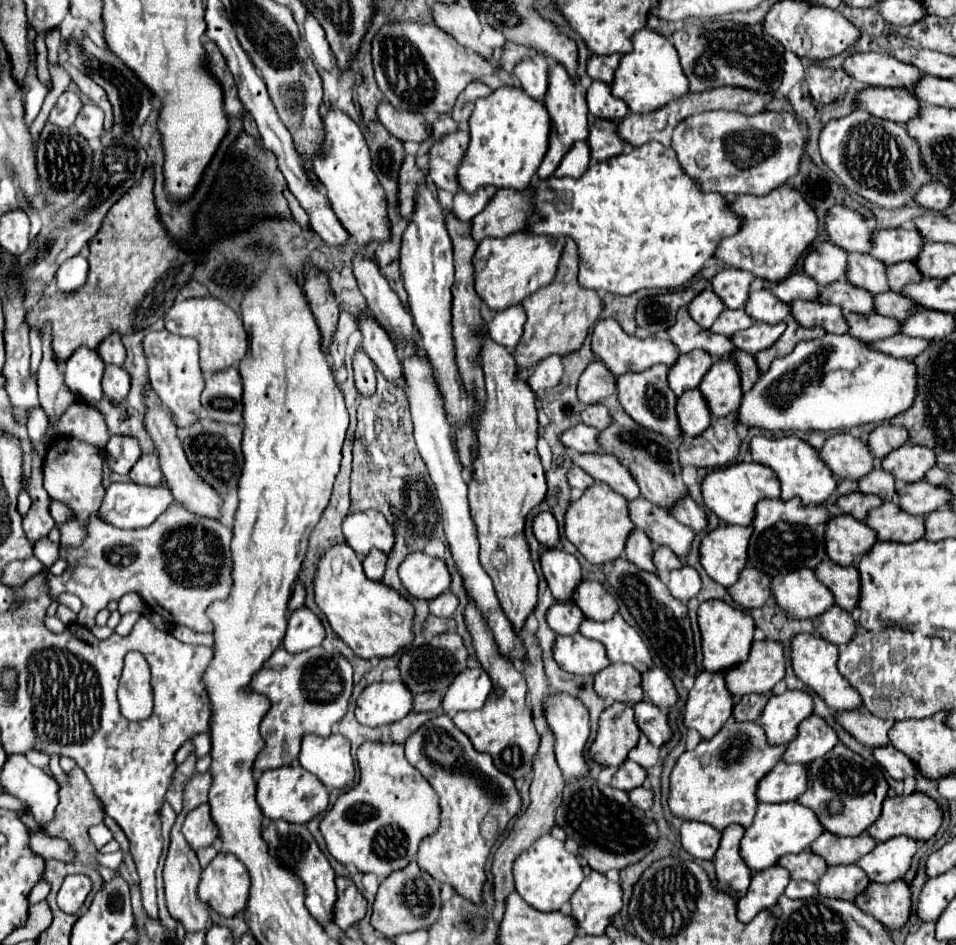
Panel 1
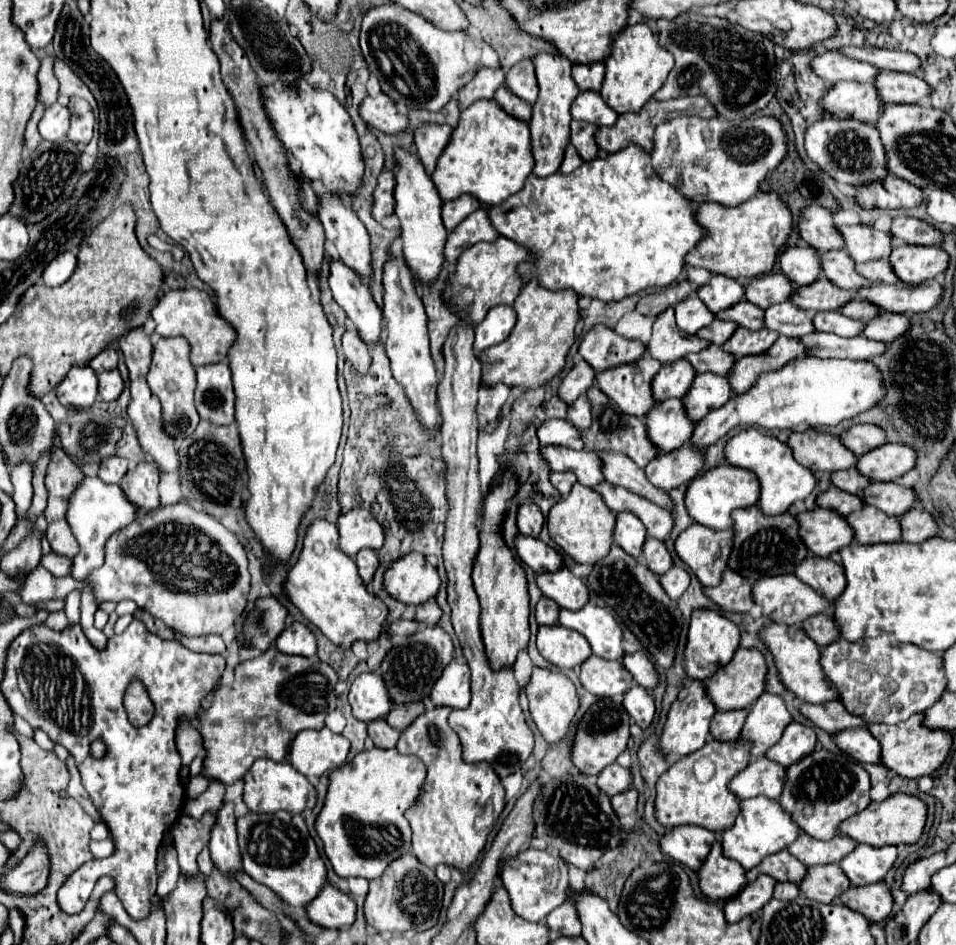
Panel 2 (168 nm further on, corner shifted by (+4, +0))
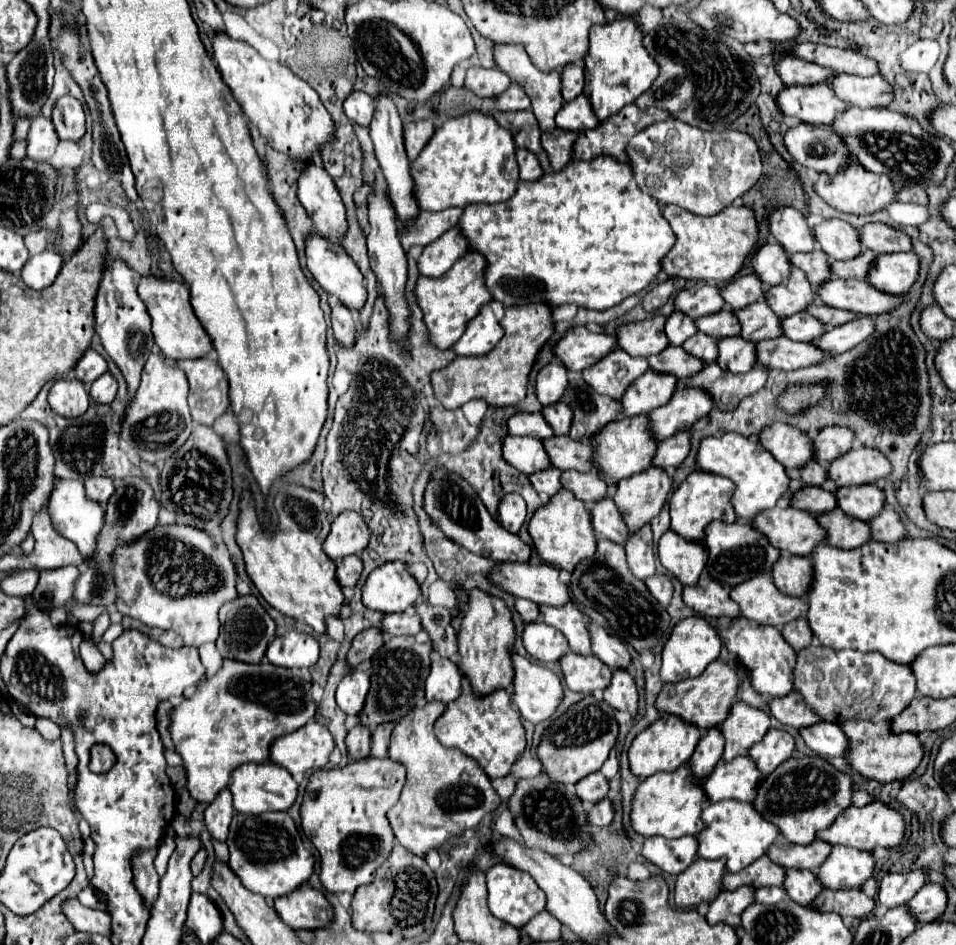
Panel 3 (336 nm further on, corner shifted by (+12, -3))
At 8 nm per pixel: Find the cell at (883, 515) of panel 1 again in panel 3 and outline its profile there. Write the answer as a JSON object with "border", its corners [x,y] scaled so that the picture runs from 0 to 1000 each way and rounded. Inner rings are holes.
{"border":[[[876,538],[853,548],[865,563],[863,574],[873,580],[899,580],[911,571],[907,552],[890,548]]]}

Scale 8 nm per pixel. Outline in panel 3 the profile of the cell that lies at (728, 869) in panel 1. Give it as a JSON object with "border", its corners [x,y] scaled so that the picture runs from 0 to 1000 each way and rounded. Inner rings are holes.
{"border":[[[729,908],[717,923],[712,923],[708,927],[708,933],[706,933],[708,961],[729,961],[731,957],[742,957],[744,952],[748,952],[750,946],[756,942],[756,938],[754,938],[756,925],[758,925],[758,910],[754,910],[754,908],[748,908],[748,910]]]}

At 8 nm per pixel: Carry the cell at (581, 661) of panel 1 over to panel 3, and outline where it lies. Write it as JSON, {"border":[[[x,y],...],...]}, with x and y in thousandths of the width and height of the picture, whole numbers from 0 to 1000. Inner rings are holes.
{"border":[[[570,658],[549,660],[545,677],[553,694],[564,701],[583,701],[589,692],[595,690],[593,675]]]}

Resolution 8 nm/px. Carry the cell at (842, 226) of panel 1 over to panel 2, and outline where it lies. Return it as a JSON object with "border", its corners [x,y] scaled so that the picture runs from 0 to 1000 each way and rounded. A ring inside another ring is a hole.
{"border":[[[848,217],[840,221],[836,247],[848,261],[857,266],[884,263],[884,255],[880,253],[880,247],[871,236],[871,225],[859,217]]]}

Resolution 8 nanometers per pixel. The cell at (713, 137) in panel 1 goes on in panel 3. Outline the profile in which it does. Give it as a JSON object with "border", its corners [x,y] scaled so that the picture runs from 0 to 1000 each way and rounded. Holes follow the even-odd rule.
{"border":[[[706,125],[677,133],[654,154],[666,197],[691,216],[708,216],[731,229],[746,229],[777,207],[796,186],[790,148],[771,138],[735,140]]]}

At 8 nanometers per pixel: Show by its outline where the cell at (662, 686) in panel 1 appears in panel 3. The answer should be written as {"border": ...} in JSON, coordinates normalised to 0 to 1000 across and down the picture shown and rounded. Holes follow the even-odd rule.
{"border":[[[620,658],[614,660],[614,665],[616,665],[616,673],[618,673],[620,692],[627,698],[631,698],[635,705],[641,705],[641,707],[656,707],[658,705],[660,694],[650,677],[645,677],[633,665],[629,665]]]}

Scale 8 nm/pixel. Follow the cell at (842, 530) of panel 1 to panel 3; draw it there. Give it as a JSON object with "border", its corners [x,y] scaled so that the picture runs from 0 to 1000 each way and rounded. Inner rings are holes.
{"border":[[[829,535],[798,540],[786,554],[804,569],[806,578],[832,588],[848,588],[850,580],[863,571],[863,561],[853,546]]]}

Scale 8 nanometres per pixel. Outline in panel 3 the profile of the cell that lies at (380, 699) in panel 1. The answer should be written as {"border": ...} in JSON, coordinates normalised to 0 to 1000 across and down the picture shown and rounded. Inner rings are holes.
{"border":[[[369,709],[365,711],[355,728],[353,728],[353,745],[361,756],[373,758],[380,749],[382,737],[386,730],[386,715],[382,715],[382,711],[378,709]]]}

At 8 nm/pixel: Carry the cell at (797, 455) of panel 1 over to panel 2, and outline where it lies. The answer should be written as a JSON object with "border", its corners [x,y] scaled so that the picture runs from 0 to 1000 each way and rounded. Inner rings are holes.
{"border":[[[777,454],[767,465],[763,465],[758,473],[758,484],[765,492],[783,496],[792,503],[796,511],[796,528],[794,537],[800,545],[815,545],[821,543],[832,530],[842,530],[855,515],[853,503],[829,486],[829,477],[825,477],[823,469],[817,469],[813,462],[804,462],[794,458],[792,454]]]}

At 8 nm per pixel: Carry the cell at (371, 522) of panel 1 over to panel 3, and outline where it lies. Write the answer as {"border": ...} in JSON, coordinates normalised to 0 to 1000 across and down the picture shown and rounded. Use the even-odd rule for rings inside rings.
{"border":[[[357,542],[346,554],[346,563],[338,574],[338,582],[346,593],[378,586],[378,582],[386,576],[386,567],[388,563],[373,542]]]}

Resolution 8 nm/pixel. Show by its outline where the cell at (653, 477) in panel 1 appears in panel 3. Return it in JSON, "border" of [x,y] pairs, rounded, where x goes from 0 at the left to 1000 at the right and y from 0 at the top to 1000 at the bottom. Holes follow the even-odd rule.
{"border":[[[595,394],[595,408],[591,411],[589,425],[599,434],[599,447],[595,461],[618,463],[639,444],[645,444],[650,438],[650,428],[633,417],[624,417],[606,394]]]}

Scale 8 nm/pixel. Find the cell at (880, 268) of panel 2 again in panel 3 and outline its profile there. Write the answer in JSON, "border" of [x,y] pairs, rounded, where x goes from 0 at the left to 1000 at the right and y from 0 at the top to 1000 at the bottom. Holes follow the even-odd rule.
{"border":[[[903,262],[896,273],[873,275],[867,279],[867,284],[869,284],[871,292],[876,292],[876,294],[901,294],[901,296],[905,296],[913,273],[915,273],[915,269],[907,262]]]}

